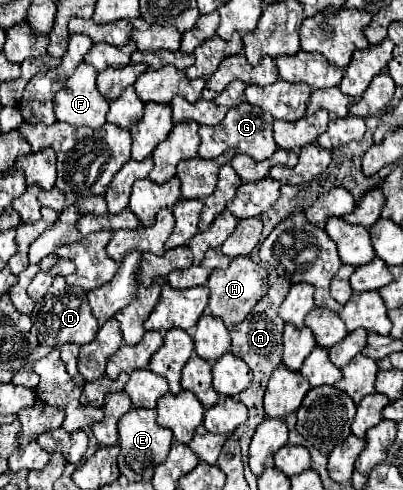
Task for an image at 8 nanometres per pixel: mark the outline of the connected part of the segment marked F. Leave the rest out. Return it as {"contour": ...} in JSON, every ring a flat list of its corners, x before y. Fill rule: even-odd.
{"contour":[[81,63,75,73,55,95,55,115,69,125,87,125,99,129,105,123,109,101,97,91,97,71,89,63]]}

